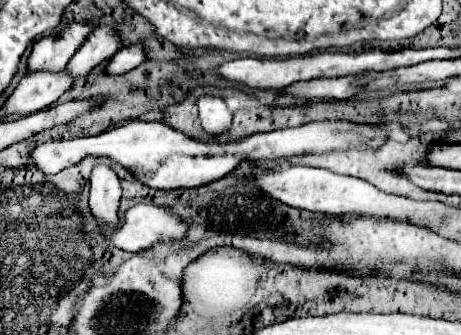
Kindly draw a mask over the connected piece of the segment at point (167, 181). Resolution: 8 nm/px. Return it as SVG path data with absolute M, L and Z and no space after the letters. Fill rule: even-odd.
M130 121L126 125L104 131L96 137L82 137L70 141L46 141L40 143L32 151L34 167L38 167L44 175L54 175L66 167L80 163L86 155L108 157L130 171L138 181L146 187L160 191L176 191L176 189L196 189L210 181L222 179L230 171L238 167L244 159L262 161L262 159L280 159L302 153L330 153L336 149L380 149L388 139L388 131L380 125L372 123L352 123L352 121L314 121L308 125L300 125L294 129L278 129L270 133L256 133L248 139L234 143L202 143L198 139L190 139L184 133L168 127L166 123L146 123L146 121Z

